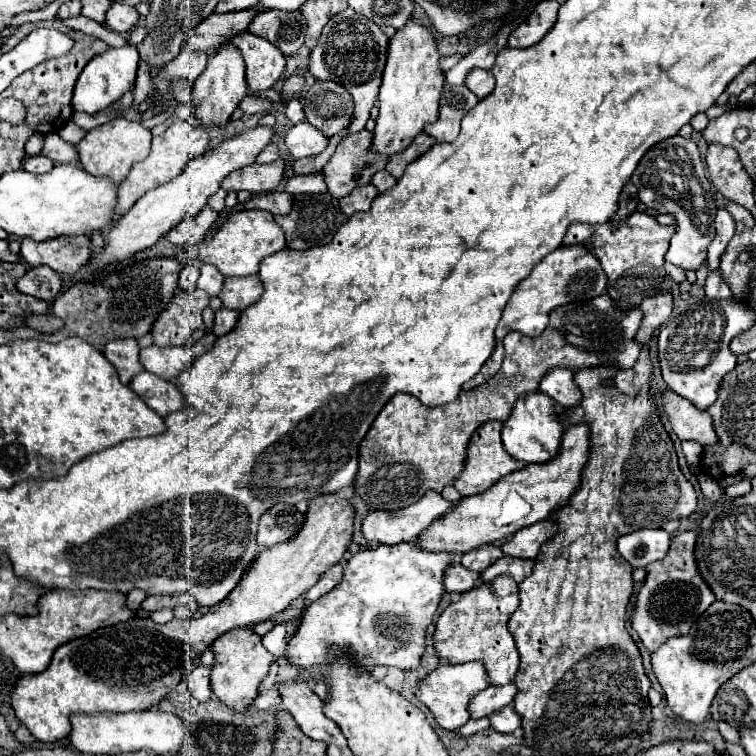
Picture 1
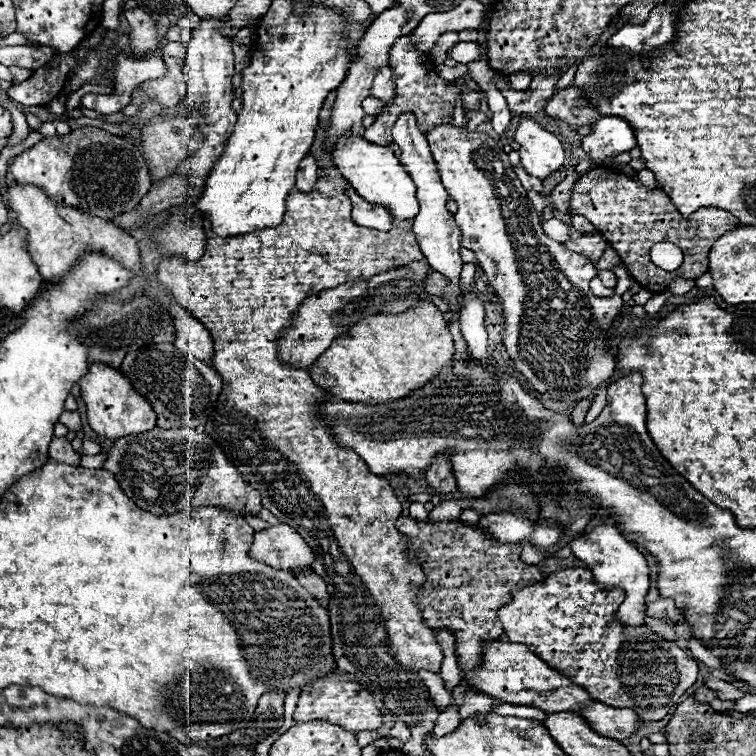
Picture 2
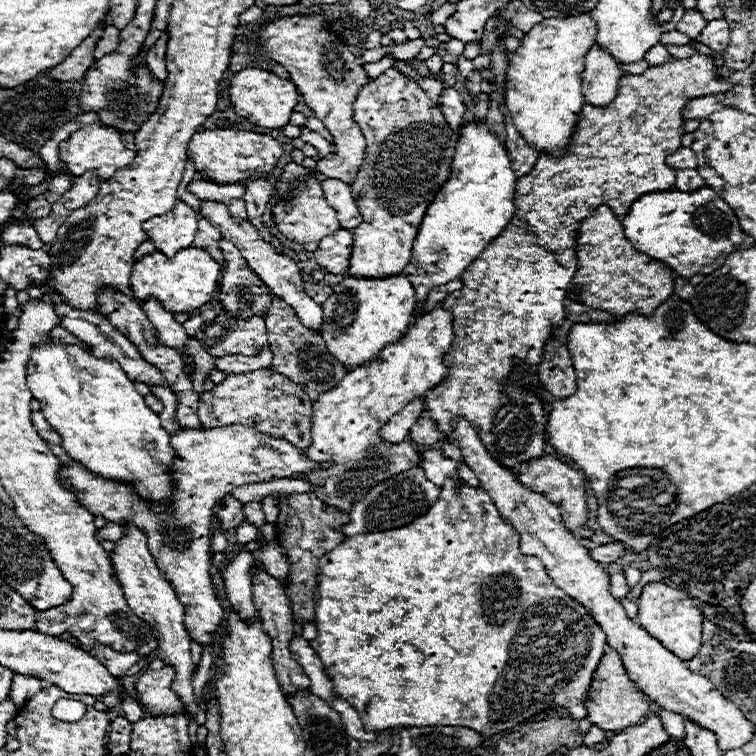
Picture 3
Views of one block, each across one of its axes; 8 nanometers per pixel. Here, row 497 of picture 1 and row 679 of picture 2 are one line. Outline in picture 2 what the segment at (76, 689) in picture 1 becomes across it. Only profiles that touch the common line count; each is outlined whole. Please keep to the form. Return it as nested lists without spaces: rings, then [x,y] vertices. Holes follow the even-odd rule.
[[[320,678],[312,684],[304,686],[298,698],[298,706],[294,712],[296,722],[308,720],[326,720],[330,724],[342,726],[352,734],[360,734],[366,730],[376,732],[382,726],[382,712],[374,704],[372,694],[356,682],[340,682],[336,678]]]

